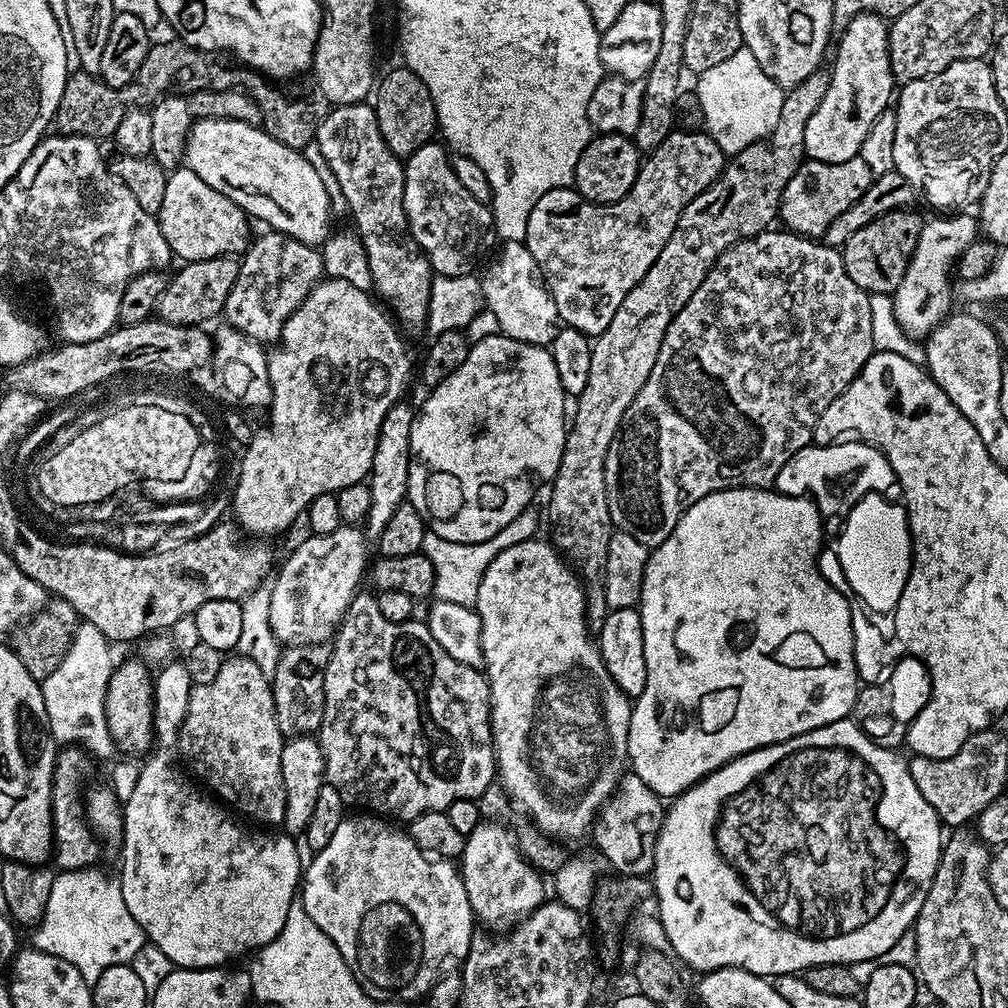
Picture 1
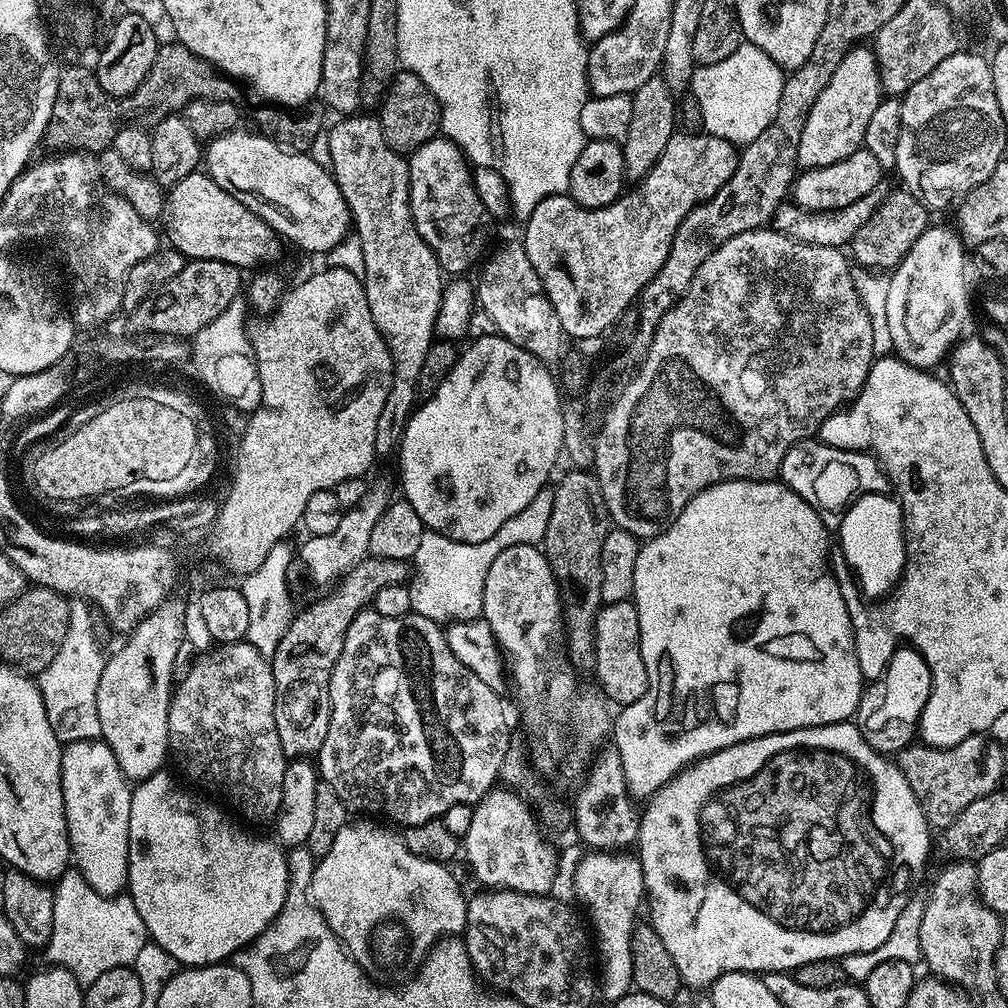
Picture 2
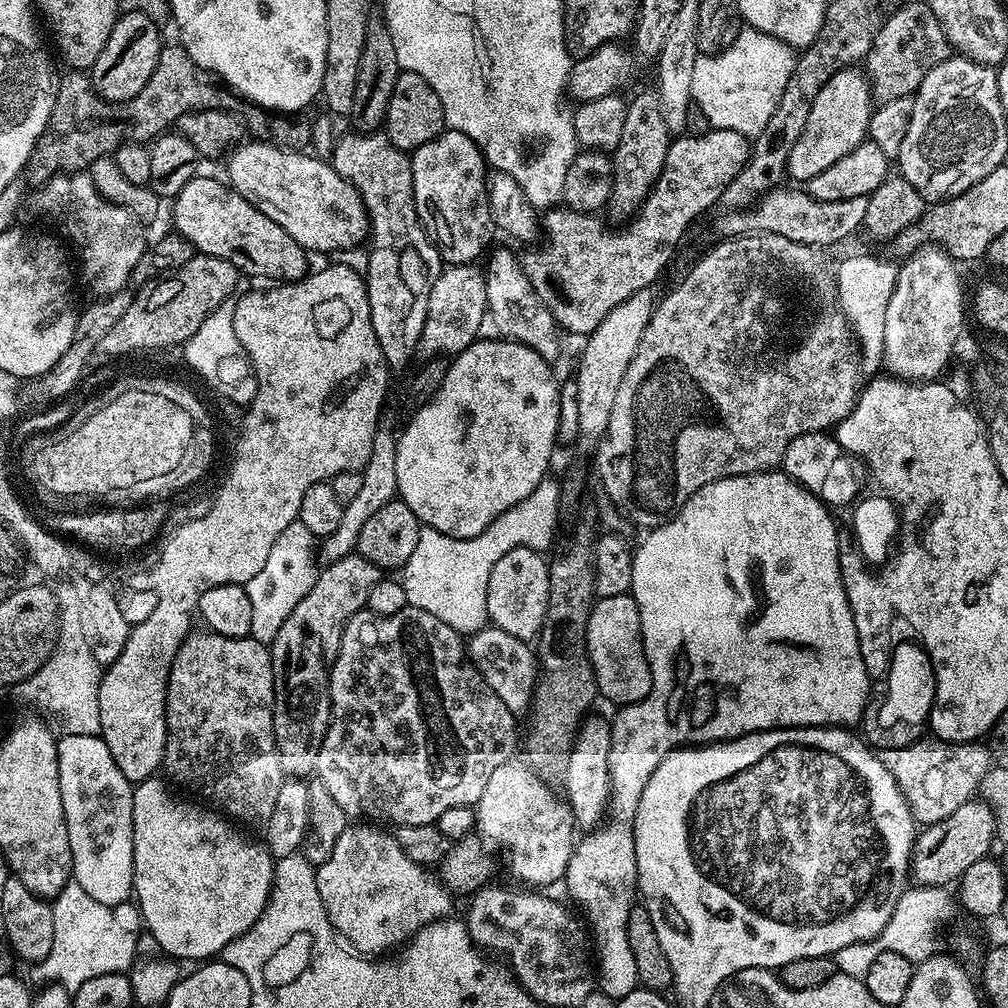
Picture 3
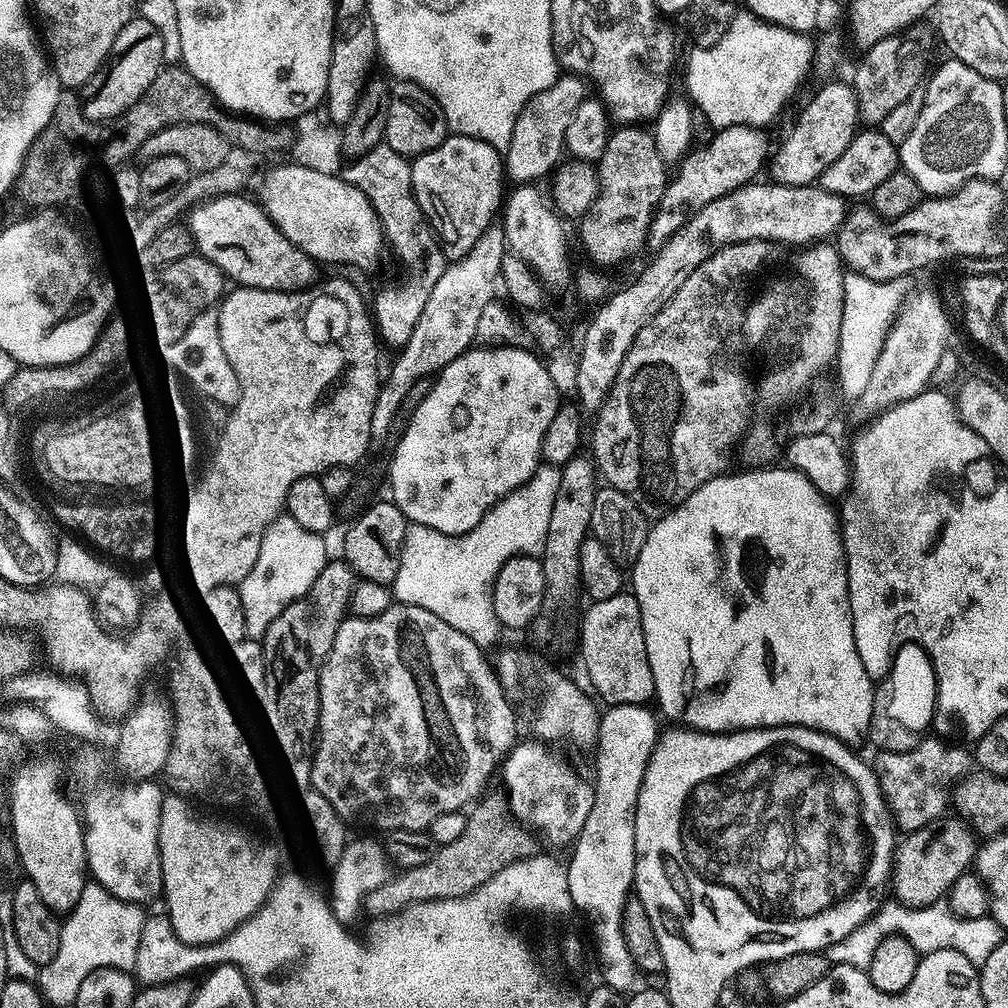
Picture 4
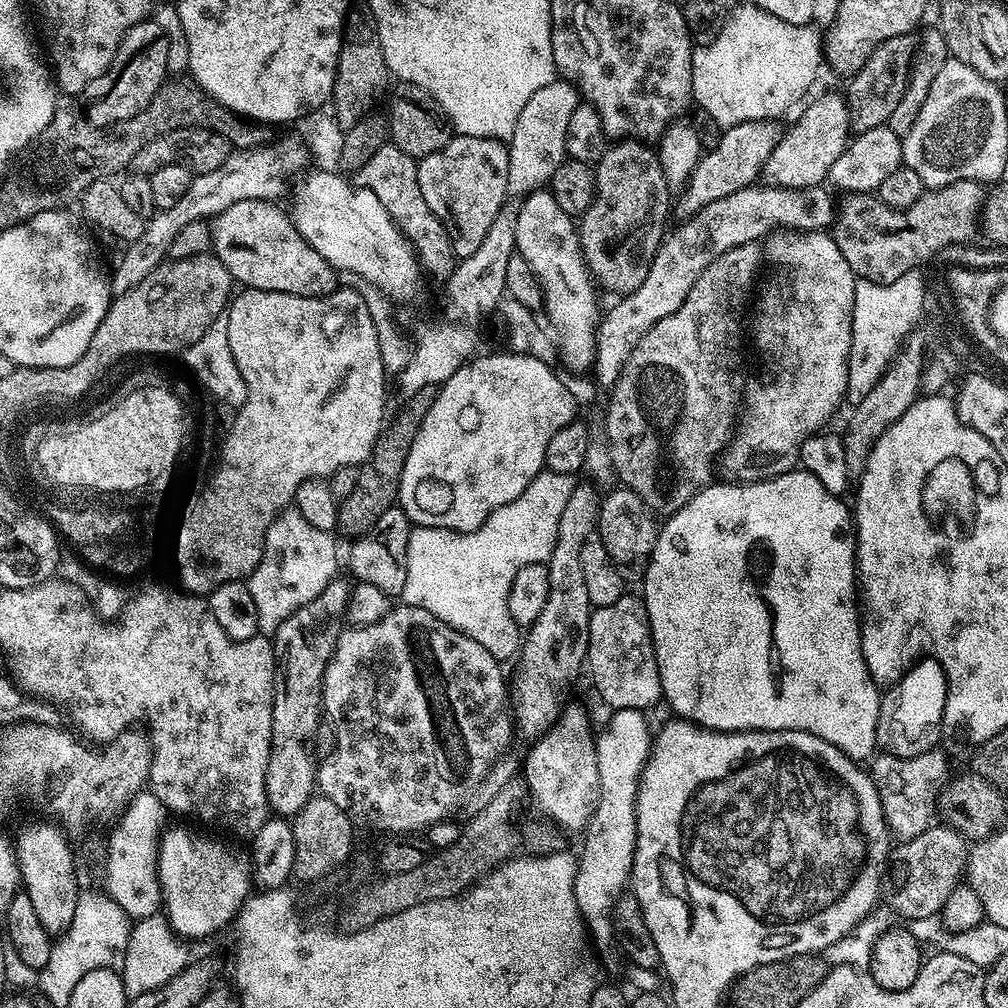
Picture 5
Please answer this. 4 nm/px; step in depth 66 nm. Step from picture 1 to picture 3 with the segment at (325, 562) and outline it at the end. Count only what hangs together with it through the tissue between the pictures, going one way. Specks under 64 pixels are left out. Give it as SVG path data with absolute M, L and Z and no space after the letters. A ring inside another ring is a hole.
M380 426L376 429L376 437L372 443L372 453L362 469L360 489L358 494L354 494L352 500L345 503L342 523L338 525L338 530L334 530L332 536L323 537L325 561L333 562L343 556L353 555L357 551L360 535L364 533L364 529L385 511L383 508L392 499L394 501L397 499L398 462L396 461L396 442L398 432L397 429L384 427Z

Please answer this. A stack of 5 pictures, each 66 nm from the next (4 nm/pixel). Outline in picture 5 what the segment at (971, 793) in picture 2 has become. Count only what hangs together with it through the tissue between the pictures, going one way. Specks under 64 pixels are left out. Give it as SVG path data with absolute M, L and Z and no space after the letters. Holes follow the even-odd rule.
M933 750L931 752L923 752L922 754L918 754L917 756L912 756L908 760L902 760L899 756L890 756L887 754L881 755L881 760L873 759L871 761L872 769L870 769L870 775L872 778L872 788L874 789L874 793L876 792L875 799L882 806L882 814L884 815L884 824L888 828L888 835L891 837L893 841L903 842L905 840L910 840L912 838L917 838L918 834L922 834L923 831L927 830L934 824L934 819L932 819L932 815L936 812L936 804L938 808L938 801L942 796L942 789L945 784L948 783L950 779L950 773L948 773L948 760L946 757L940 753L940 750Z

